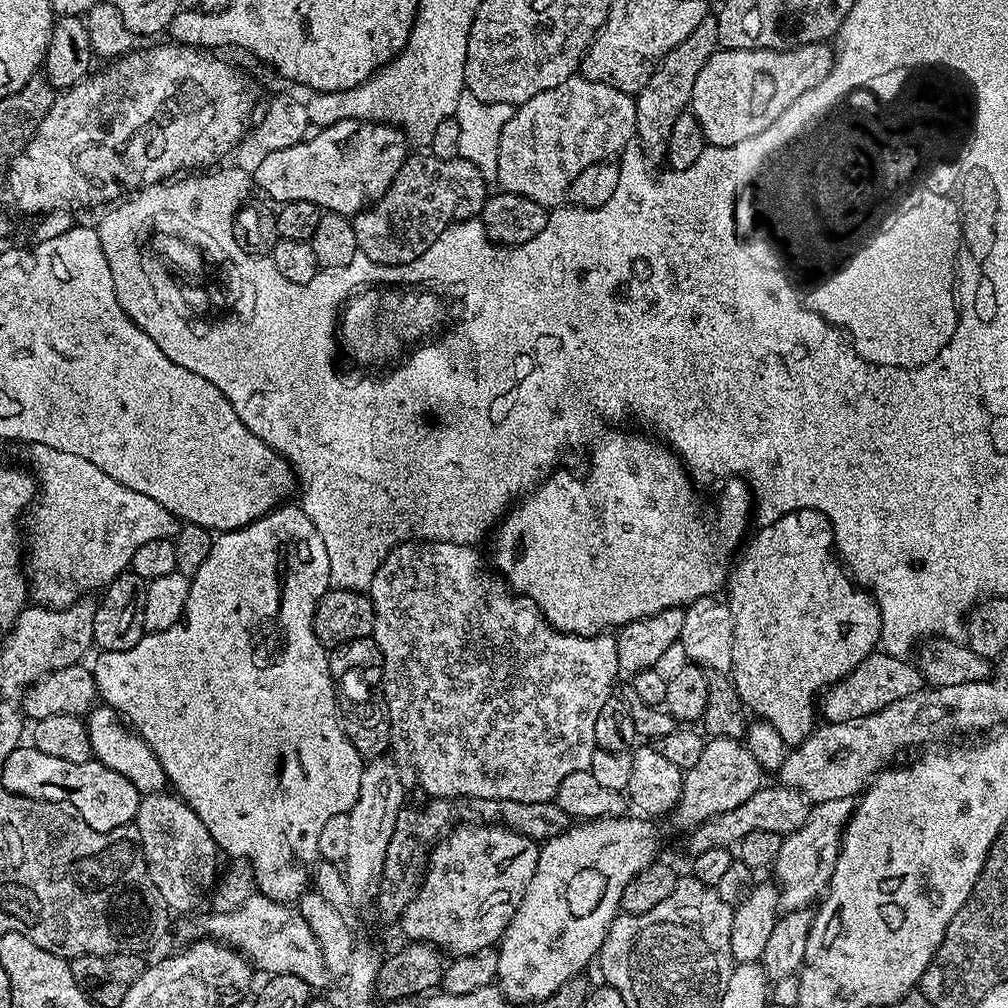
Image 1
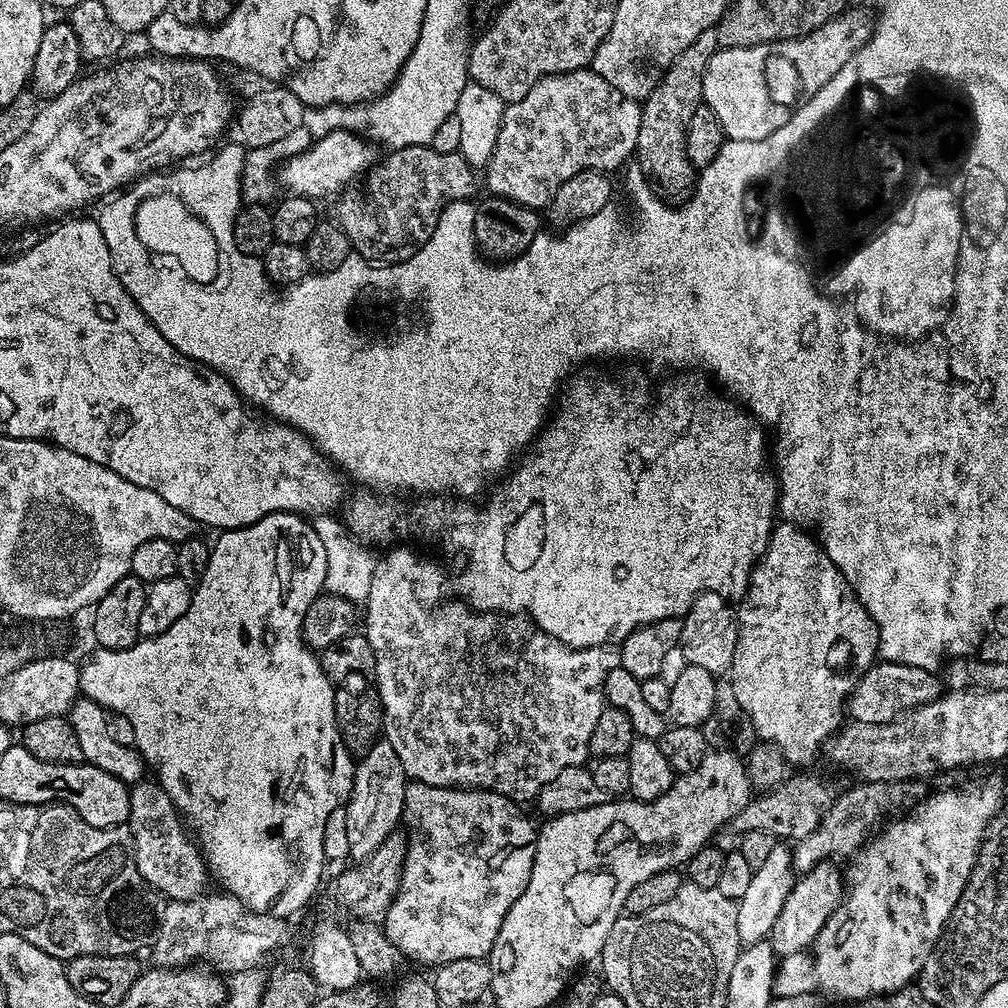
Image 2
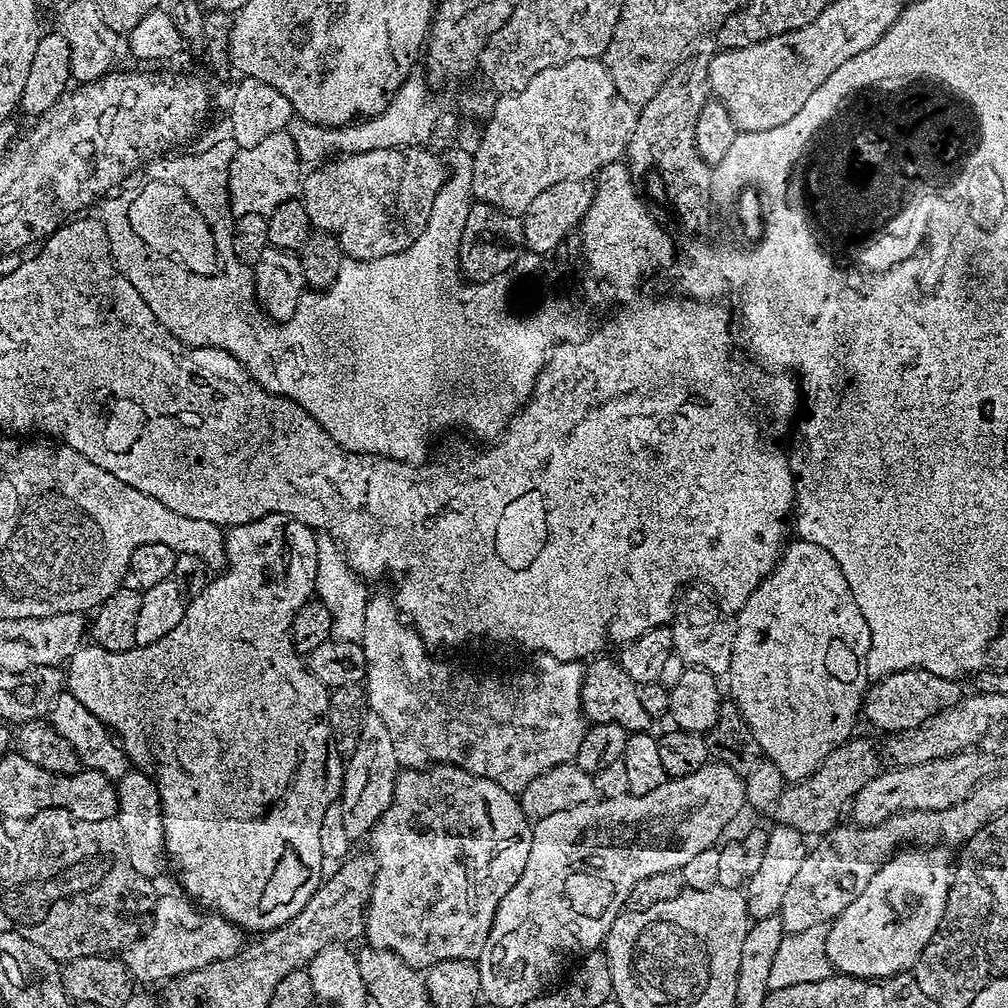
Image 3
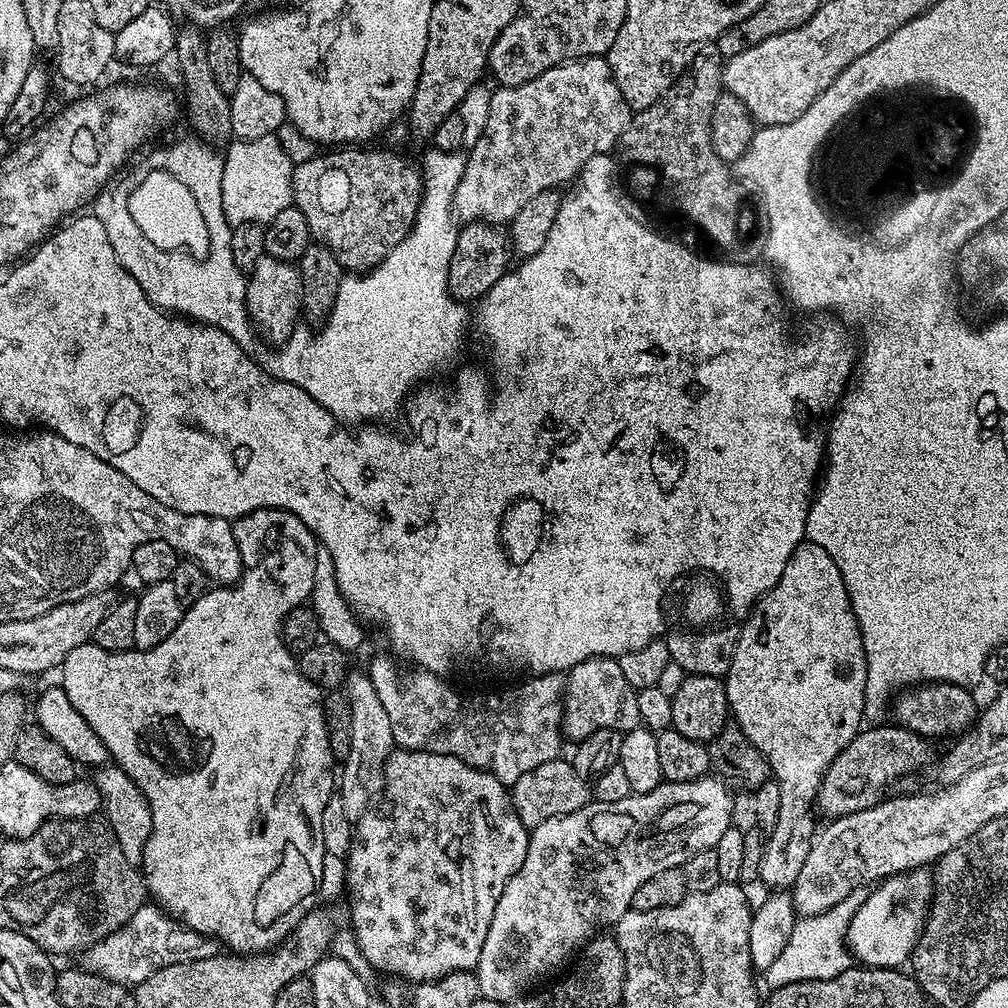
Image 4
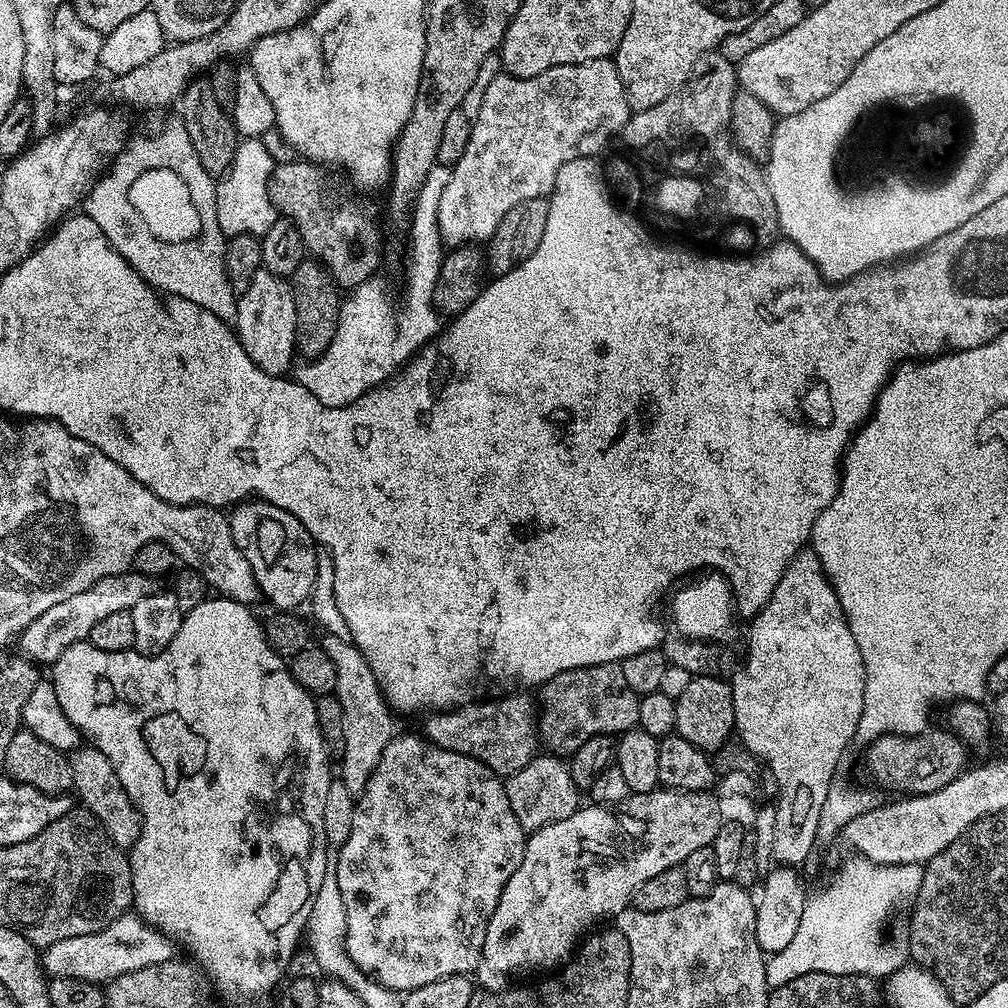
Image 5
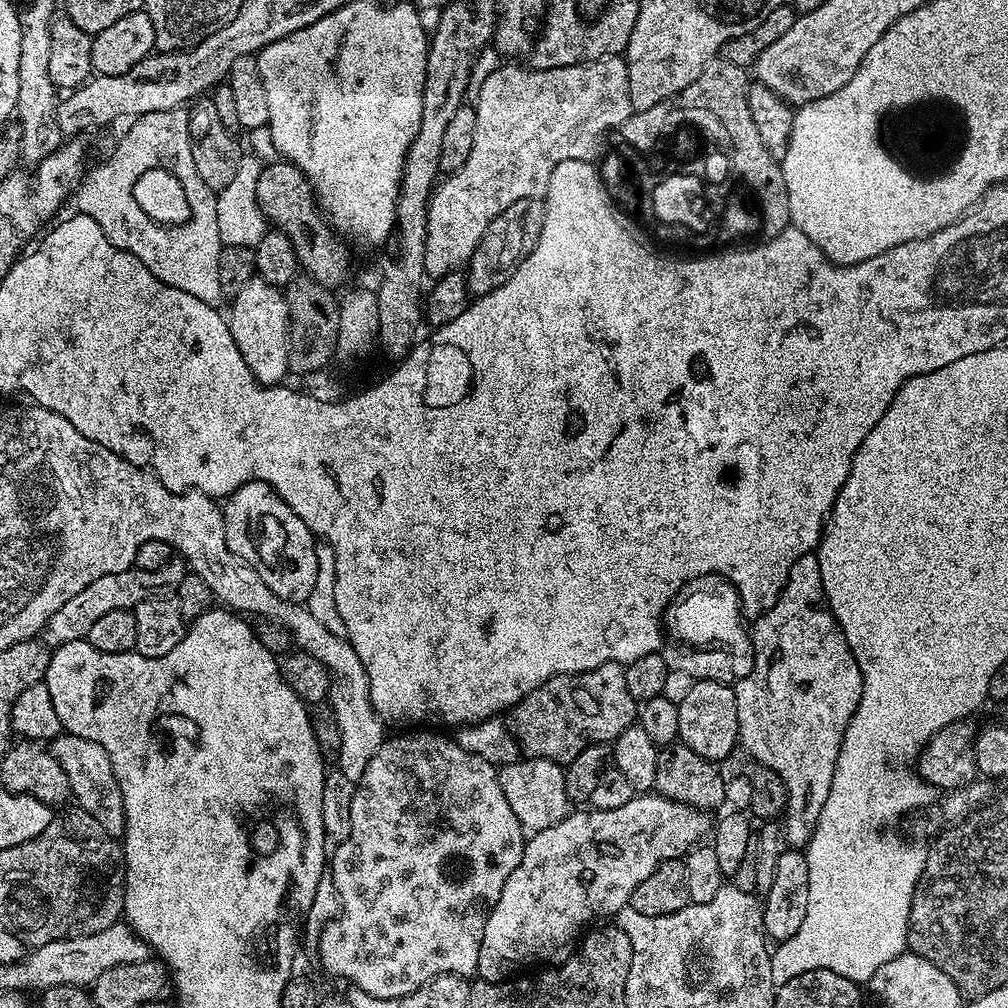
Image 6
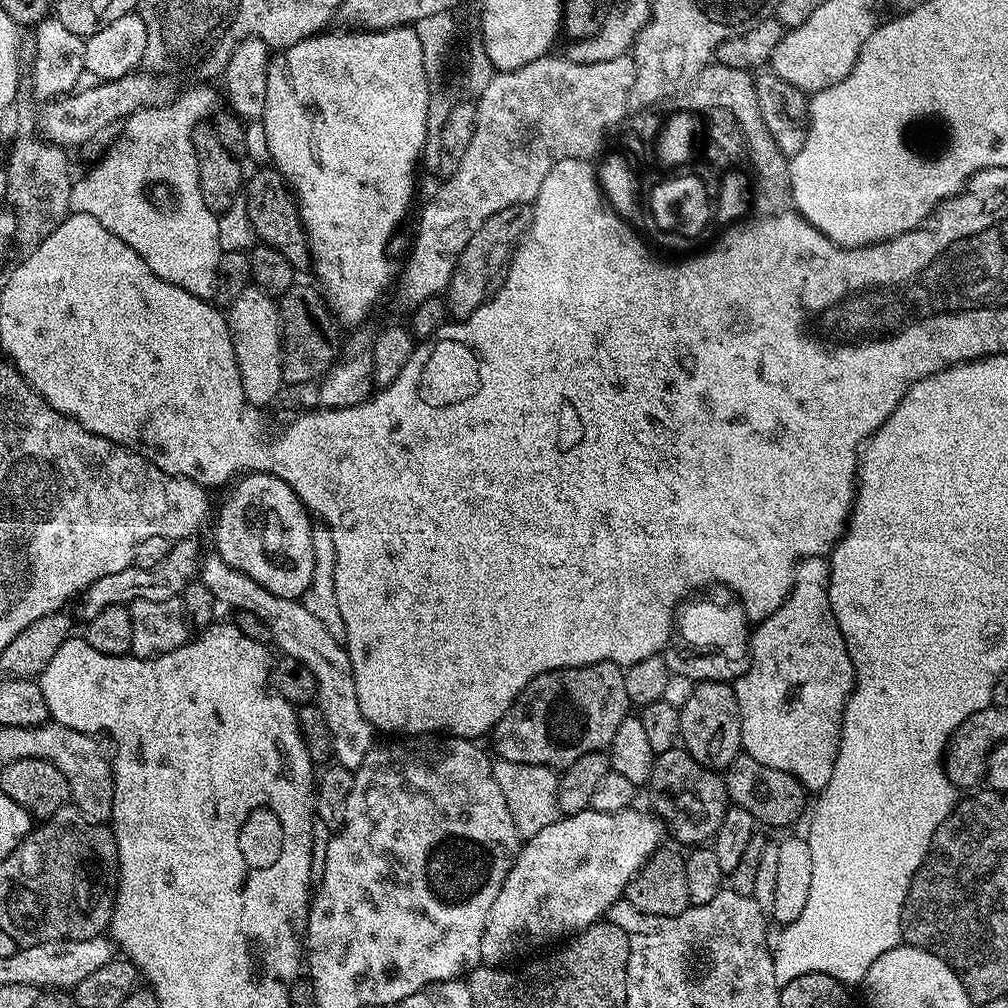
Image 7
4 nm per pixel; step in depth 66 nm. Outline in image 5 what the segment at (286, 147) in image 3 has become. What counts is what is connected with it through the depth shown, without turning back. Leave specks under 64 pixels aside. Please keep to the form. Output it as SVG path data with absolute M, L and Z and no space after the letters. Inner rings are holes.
M247 137L237 143L231 165L217 183L218 226L226 238L238 234L261 237L278 219L268 188L274 168L273 158L261 139Z

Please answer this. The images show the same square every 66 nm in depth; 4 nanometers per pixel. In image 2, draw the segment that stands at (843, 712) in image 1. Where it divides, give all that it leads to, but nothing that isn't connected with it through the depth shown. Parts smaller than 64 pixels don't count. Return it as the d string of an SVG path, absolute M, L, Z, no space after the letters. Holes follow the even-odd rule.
M886 660L873 663L866 674L862 674L862 678L848 695L846 712L858 724L885 724L897 720L919 704L929 704L931 700L937 700L941 694L942 680L933 669Z

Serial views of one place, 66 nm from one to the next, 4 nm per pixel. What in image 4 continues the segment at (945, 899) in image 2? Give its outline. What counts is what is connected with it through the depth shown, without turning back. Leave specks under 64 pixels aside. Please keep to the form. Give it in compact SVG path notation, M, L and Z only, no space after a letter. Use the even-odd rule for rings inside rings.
M914 868L911 872L901 872L899 876L890 876L877 883L876 888L863 901L859 901L855 914L848 924L846 947L861 965L870 968L894 968L909 963L928 910L932 907L934 876L924 868Z

